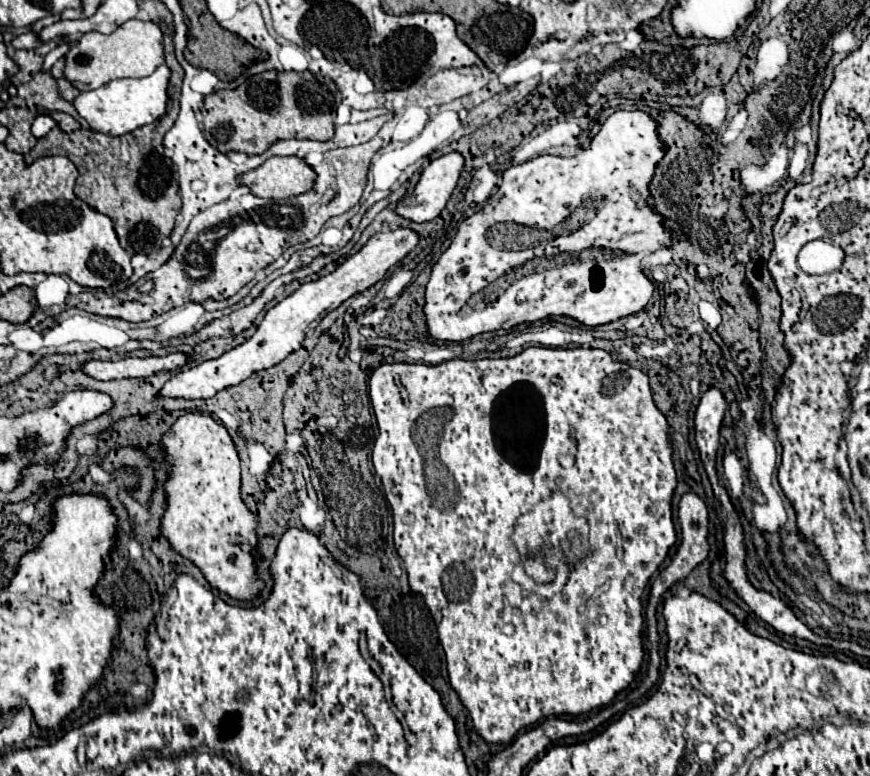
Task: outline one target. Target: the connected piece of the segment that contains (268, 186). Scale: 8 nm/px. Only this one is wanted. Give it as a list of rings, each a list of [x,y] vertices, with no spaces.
[[[269,157],[257,169],[239,175],[253,195],[265,199],[295,197],[311,189],[315,173],[299,157]]]

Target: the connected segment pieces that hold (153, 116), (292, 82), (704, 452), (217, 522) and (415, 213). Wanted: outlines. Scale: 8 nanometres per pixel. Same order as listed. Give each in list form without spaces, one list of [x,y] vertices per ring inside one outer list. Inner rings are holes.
[[[161,65],[149,77],[119,79],[119,81],[105,83],[99,89],[79,93],[73,99],[73,107],[89,123],[89,127],[93,131],[119,137],[119,135],[131,133],[137,127],[153,123],[153,121],[157,121],[159,117],[165,115],[165,107],[167,107],[167,83],[169,83],[169,67]]]
[[[263,71],[251,75],[237,89],[219,89],[205,97],[203,107],[203,127],[205,139],[219,151],[243,151],[247,155],[263,153],[271,143],[279,139],[303,137],[315,141],[329,141],[333,137],[333,119],[335,119],[335,95],[327,79],[317,79],[311,71]]]
[[[711,387],[699,401],[695,413],[695,441],[701,451],[701,459],[705,461],[707,473],[717,477],[717,453],[719,453],[719,437],[721,437],[721,423],[727,411],[727,401],[721,389]]]
[[[185,413],[163,435],[161,447],[165,449],[165,461],[169,465],[175,463],[171,465],[173,475],[165,485],[169,507],[161,519],[161,533],[169,539],[171,547],[179,555],[191,559],[201,569],[201,573],[205,575],[205,579],[213,589],[219,589],[221,593],[239,601],[257,599],[265,589],[265,581],[261,579],[255,561],[255,551],[259,545],[257,539],[259,521],[257,515],[245,505],[241,497],[241,461],[225,425],[217,423],[211,415],[205,413]]]
[[[459,153],[441,155],[439,159],[431,161],[423,169],[413,193],[395,205],[395,213],[415,223],[433,221],[445,209],[461,169],[463,157]]]

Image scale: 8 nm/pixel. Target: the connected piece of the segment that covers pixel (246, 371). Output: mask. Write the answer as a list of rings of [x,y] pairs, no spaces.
[[[397,229],[397,231],[373,235],[357,253],[347,257],[335,271],[319,277],[317,281],[303,283],[293,295],[285,297],[281,303],[277,303],[273,309],[269,309],[251,339],[247,339],[243,345],[223,353],[217,359],[201,361],[195,367],[179,371],[165,383],[165,387],[161,389],[161,395],[185,397],[185,399],[209,399],[217,391],[221,391],[229,385],[241,383],[251,373],[277,365],[291,351],[297,351],[301,347],[307,333],[313,331],[327,313],[337,309],[351,295],[361,293],[361,291],[369,289],[371,285],[375,285],[379,279],[383,279],[387,269],[393,267],[395,263],[399,263],[415,245],[417,245],[417,235],[409,229]]]

